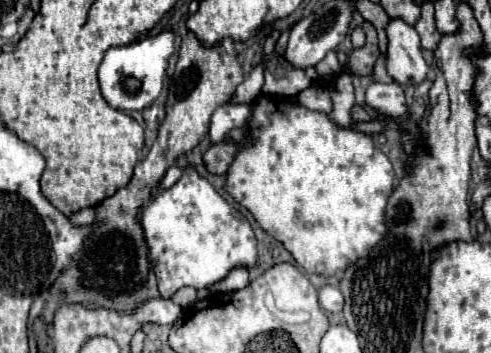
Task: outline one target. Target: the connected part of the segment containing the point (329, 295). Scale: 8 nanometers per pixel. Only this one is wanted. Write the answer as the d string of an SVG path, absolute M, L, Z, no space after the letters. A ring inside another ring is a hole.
M324 286L324 288L318 292L318 298L320 298L320 306L322 306L326 312L342 312L344 296L342 296L342 292L340 292L336 286Z

